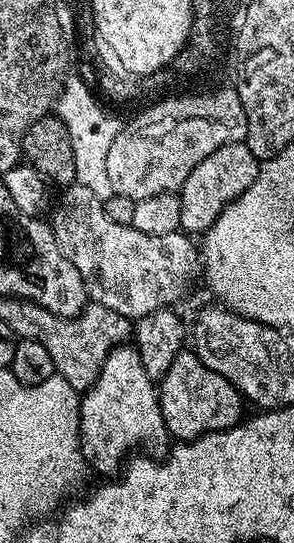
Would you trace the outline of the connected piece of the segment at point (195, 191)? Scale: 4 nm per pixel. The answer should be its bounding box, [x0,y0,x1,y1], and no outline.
[177,141,260,236]

